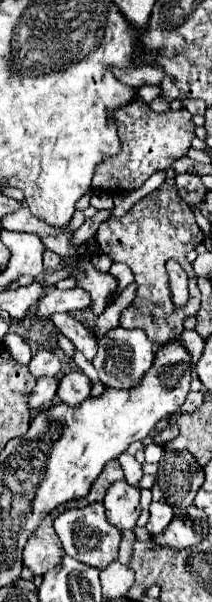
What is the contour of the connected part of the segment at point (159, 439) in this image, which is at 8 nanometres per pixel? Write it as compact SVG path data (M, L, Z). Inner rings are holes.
M172 418L170 422L168 422L168 426L154 438L154 444L164 444L164 442L170 442L170 440L174 440L178 436L178 424L176 424L176 420Z

